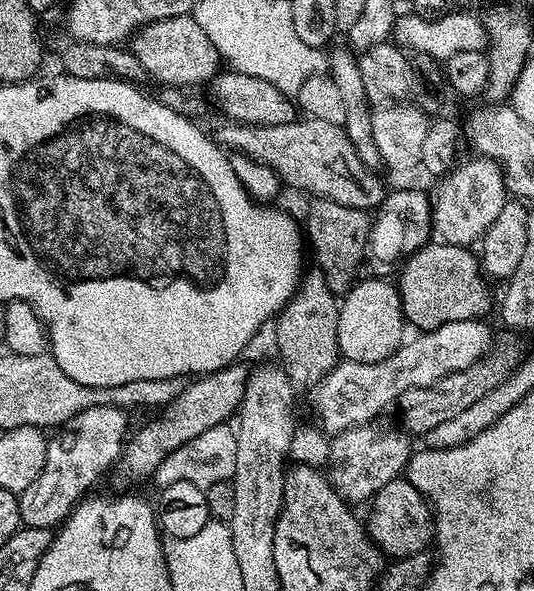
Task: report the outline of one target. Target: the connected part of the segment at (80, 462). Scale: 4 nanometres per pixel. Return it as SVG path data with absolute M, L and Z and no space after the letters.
M97 406L85 408L73 419L71 435L63 438L60 442L52 441L47 447L47 459L45 468L37 480L24 492L18 495L19 500L19 521L24 527L45 528L51 530L60 524L66 523L67 517L79 504L80 500L88 493L87 490L103 473L110 471L119 461L123 447L129 437L127 430L128 416L122 409L111 406Z

